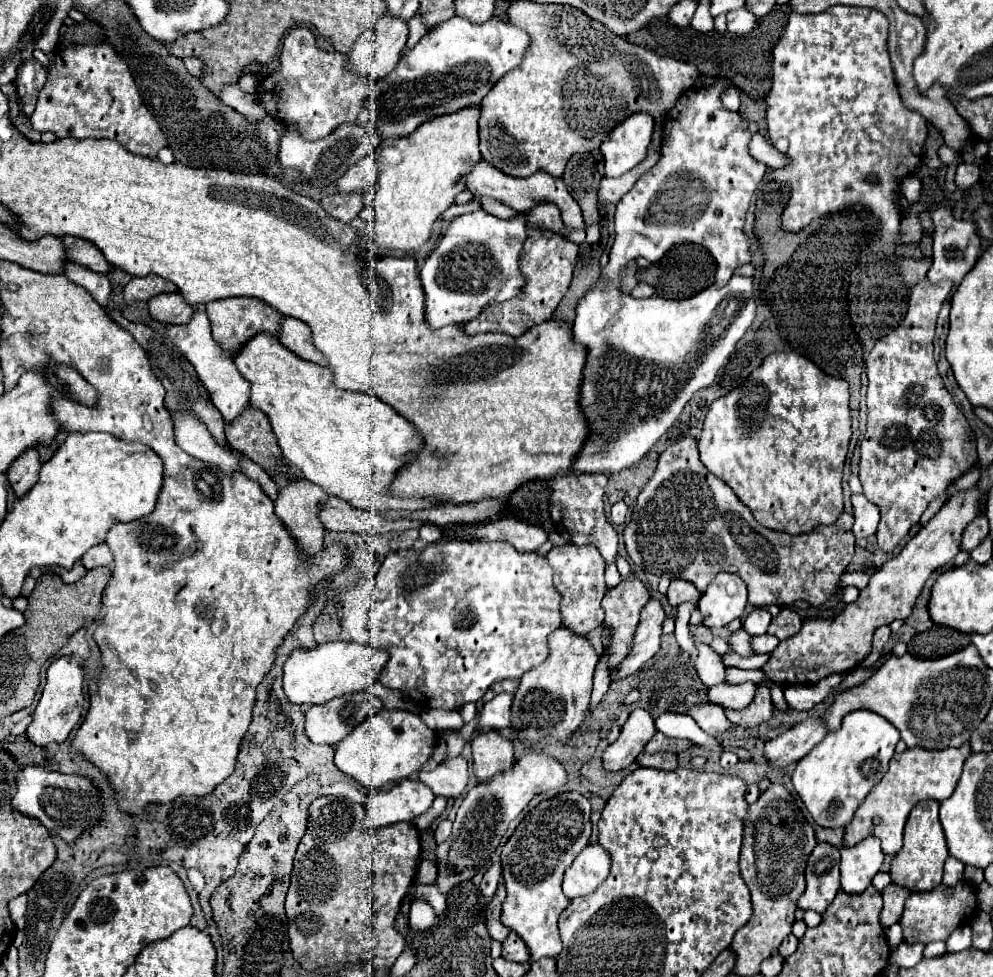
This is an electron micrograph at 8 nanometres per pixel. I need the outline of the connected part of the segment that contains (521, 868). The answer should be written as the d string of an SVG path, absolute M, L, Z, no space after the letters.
M576 791L560 793L538 803L502 847L502 877L508 889L508 897L502 905L502 923L526 941L532 961L556 957L562 949L558 917L570 903L560 887L562 875L588 845L590 827L590 801Z

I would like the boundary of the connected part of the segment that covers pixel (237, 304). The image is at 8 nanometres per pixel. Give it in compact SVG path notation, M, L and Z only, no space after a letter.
M230 297L230 299L222 299L222 301L210 301L206 305L206 313L212 323L212 337L226 351L230 351L230 355L234 355L236 349L244 341L248 341L252 335L256 335L260 331L270 331L270 333L278 335L278 323L282 319L282 315L276 309L272 309L268 303L254 299L254 297Z

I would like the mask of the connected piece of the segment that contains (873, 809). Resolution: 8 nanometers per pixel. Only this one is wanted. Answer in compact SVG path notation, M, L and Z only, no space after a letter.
M968 743L960 747L948 747L948 749L922 749L922 747L912 747L906 749L902 755L894 755L890 761L890 767L884 775L884 779L868 793L864 803L856 809L850 825L846 827L844 835L844 845L856 845L864 837L876 835L882 841L882 851L888 855L896 855L902 849L902 833L904 833L904 823L914 809L916 803L924 799L936 799L944 801L952 795L956 781L960 779L964 761L972 755L972 749Z

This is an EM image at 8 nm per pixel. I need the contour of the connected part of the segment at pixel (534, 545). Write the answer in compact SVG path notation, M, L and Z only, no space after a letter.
M502 519L488 523L478 529L464 529L462 537L466 539L486 539L486 541L506 541L512 543L516 551L528 553L536 551L542 543L548 541L548 535L544 529L520 523L516 519Z

